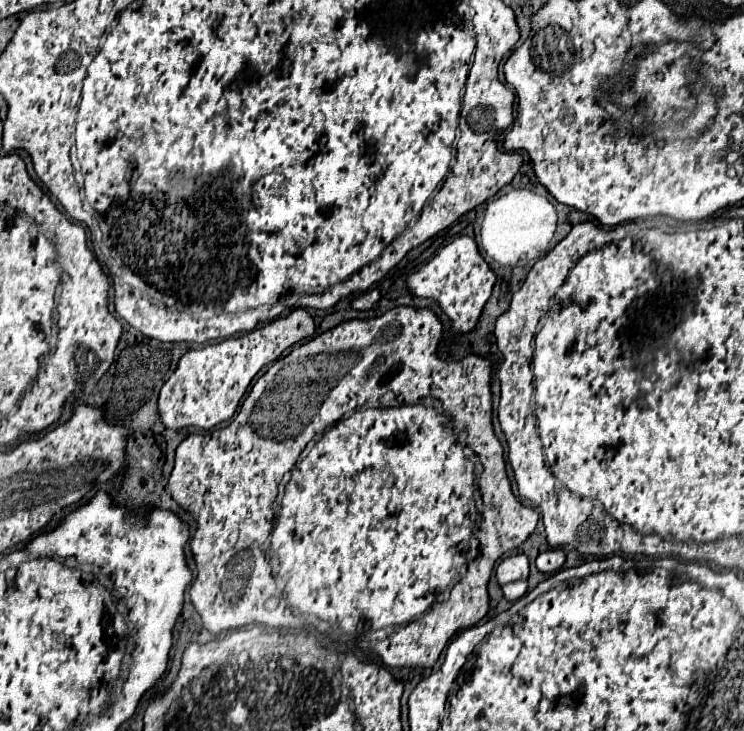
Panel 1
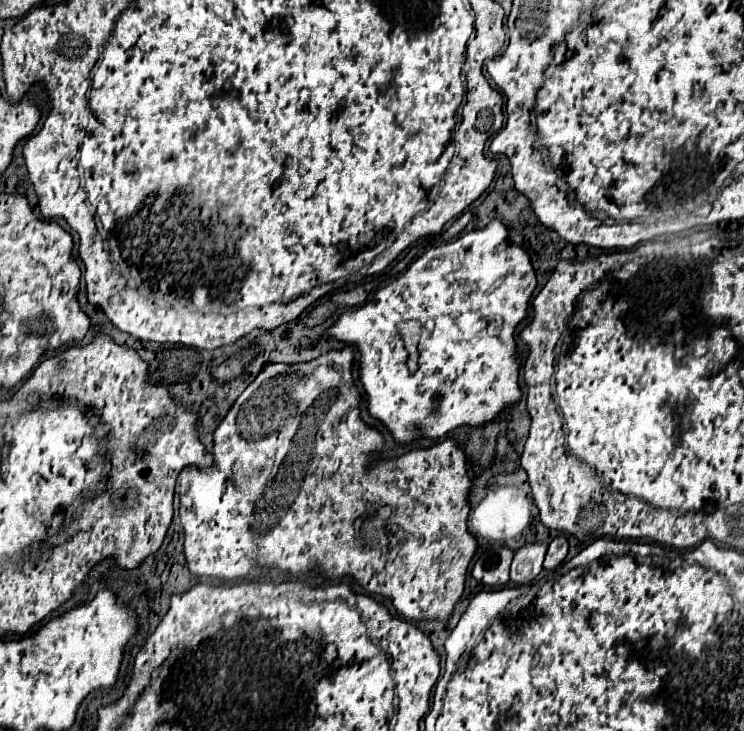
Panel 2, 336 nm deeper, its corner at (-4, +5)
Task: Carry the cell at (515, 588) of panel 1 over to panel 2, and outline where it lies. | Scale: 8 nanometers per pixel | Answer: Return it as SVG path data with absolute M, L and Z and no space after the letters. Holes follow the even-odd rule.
M527 542L521 548L517 548L511 564L511 582L529 584L543 570L545 552L547 552L545 542Z

